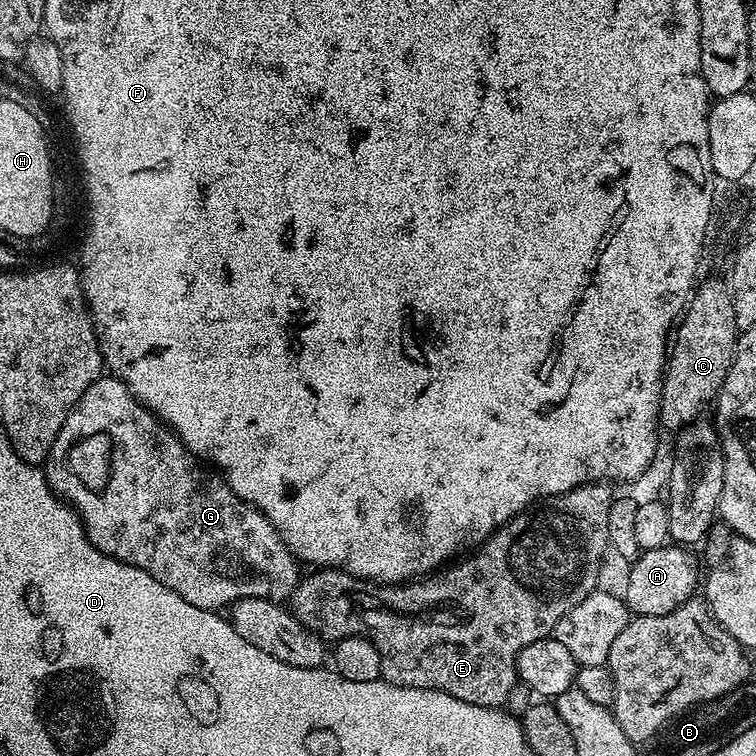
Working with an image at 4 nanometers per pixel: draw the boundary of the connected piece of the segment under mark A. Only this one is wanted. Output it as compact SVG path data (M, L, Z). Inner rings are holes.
M665 546L641 551L638 559L631 561L628 585L622 591L622 599L628 605L629 613L636 616L670 614L680 604L693 599L698 592L696 560L684 546Z

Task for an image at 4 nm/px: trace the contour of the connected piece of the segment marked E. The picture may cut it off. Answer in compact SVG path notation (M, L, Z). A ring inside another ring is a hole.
M589 482L579 484L574 490L564 492L560 496L550 496L546 500L541 500L535 506L519 512L513 520L508 520L497 528L483 544L471 553L473 556L469 560L464 560L461 564L453 563L435 574L425 574L403 584L377 584L374 580L359 580L357 576L352 575L351 571L345 570L343 567L321 567L319 570L309 571L312 573L309 576L307 573L292 592L290 611L325 642L335 642L347 636L364 636L370 642L374 642L374 646L378 646L378 654L382 654L382 679L386 684L403 688L429 688L450 694L462 702L470 702L474 706L503 709L507 705L504 703L512 696L512 687L517 687L518 684L516 675L518 654L522 654L522 650L526 650L526 646L530 646L530 642L549 639L555 633L560 619L571 608L578 606L578 602L582 602L582 598L597 591L596 579L600 576L600 563L603 562L604 555L609 555L610 552L606 525L614 499L612 488L613 485L608 482Z

